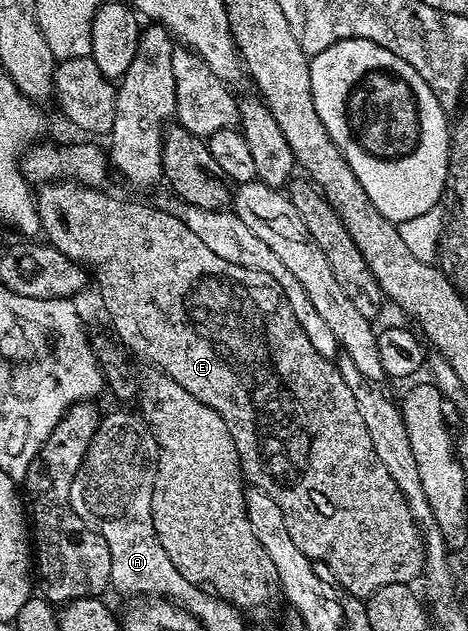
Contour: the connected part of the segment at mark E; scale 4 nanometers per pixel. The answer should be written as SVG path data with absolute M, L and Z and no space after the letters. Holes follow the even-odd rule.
M50 181L35 190L36 210L43 236L47 244L54 246L62 255L71 261L79 261L94 274L94 281L100 284L100 301L108 312L108 321L117 337L132 353L137 353L144 361L149 361L153 370L164 373L178 387L184 387L198 399L198 403L206 403L222 415L222 423L230 427L230 439L234 439L234 447L240 456L240 472L244 474L249 486L261 489L278 507L282 507L282 515L286 519L286 531L290 531L290 539L298 551L306 554L312 562L321 561L330 567L335 584L343 592L355 597L366 599L378 591L378 587L390 587L390 583L407 585L415 582L424 571L424 543L416 522L410 519L410 507L398 491L398 483L390 479L390 471L382 467L382 459L374 455L374 447L370 443L370 434L366 432L366 423L362 423L362 411L358 407L358 399L346 387L346 379L342 379L339 368L329 358L318 355L314 347L310 347L310 339L306 339L306 331L294 324L286 302L270 275L262 271L254 271L250 267L242 267L238 263L230 263L230 259L221 259L214 255L186 223L175 212L167 213L164 209L155 209L152 205L139 205L136 201L123 201L120 197L111 197L100 187L77 185L76 182ZM292 377L292 393L264 393L264 389L280 389Z

